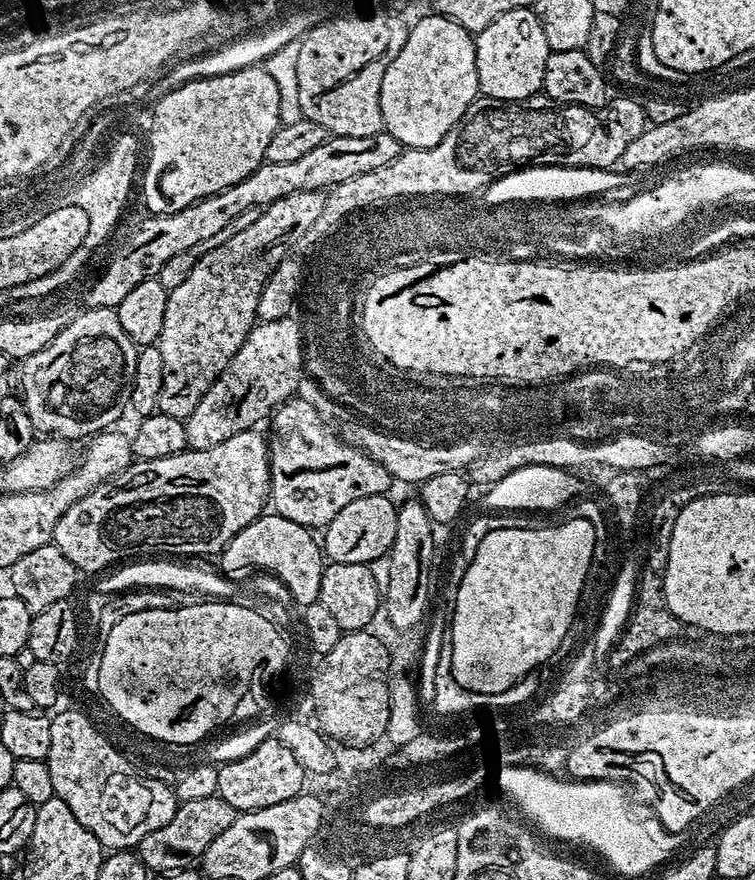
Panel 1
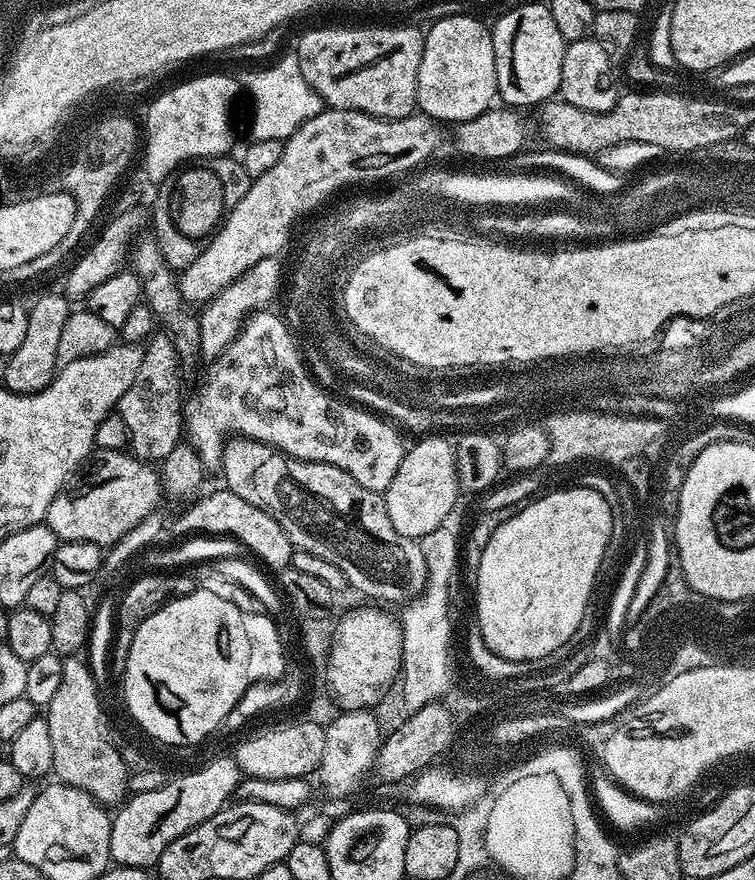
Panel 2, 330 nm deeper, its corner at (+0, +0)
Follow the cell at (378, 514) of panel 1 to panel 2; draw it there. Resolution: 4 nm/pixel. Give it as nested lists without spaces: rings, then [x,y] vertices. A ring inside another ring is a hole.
[[[433,440],[420,445],[416,451],[405,452],[398,466],[398,474],[394,474],[394,482],[390,482],[390,486],[382,493],[390,522],[394,522],[394,530],[398,530],[400,536],[419,541],[420,537],[430,534],[430,530],[441,527],[452,508],[457,507],[457,479],[457,471],[453,471],[452,452],[449,452],[446,444]]]

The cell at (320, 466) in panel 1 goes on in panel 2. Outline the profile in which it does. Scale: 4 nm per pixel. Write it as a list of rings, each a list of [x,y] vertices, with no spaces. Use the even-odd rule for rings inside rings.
[[[259,310],[252,313],[226,351],[207,367],[204,381],[193,390],[192,397],[189,400],[187,397],[182,404],[182,428],[187,443],[196,449],[205,465],[221,463],[222,441],[225,438],[243,438],[271,444],[300,460],[338,466],[346,470],[354,482],[366,486],[372,492],[382,494],[390,482],[394,482],[394,474],[398,474],[398,466],[405,453],[397,429],[387,419],[345,402],[321,388],[310,375],[305,361],[296,360],[292,343],[275,311]]]

